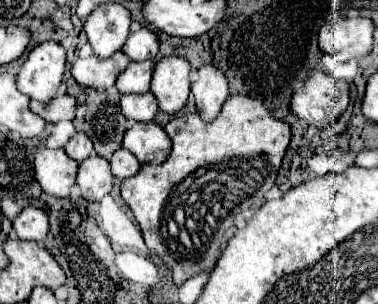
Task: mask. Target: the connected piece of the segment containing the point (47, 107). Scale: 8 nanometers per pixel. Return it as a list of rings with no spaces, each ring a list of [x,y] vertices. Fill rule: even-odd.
[[[60,93],[58,97],[54,97],[50,103],[40,103],[40,101],[30,101],[30,109],[42,117],[46,123],[58,123],[62,119],[74,119],[76,115],[76,99]]]

